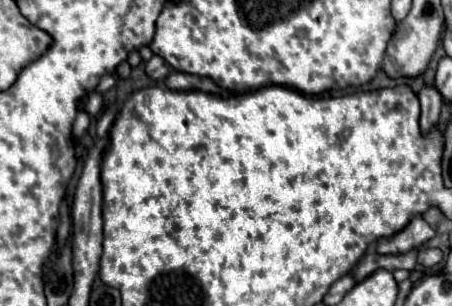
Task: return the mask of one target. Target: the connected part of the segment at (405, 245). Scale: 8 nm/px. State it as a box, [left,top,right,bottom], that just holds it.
[376,216,434,254]

